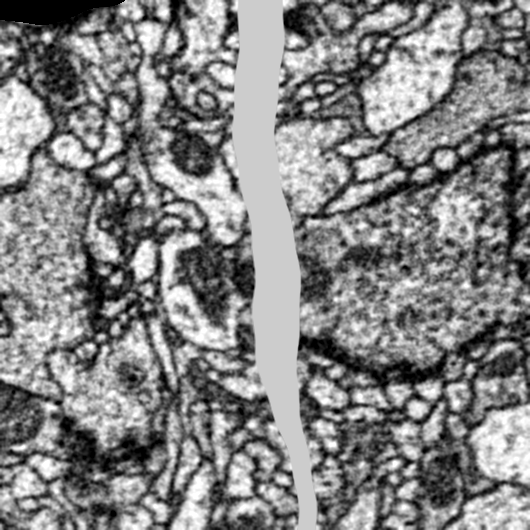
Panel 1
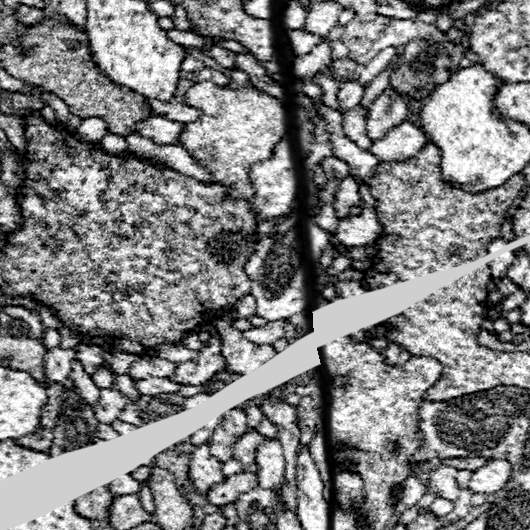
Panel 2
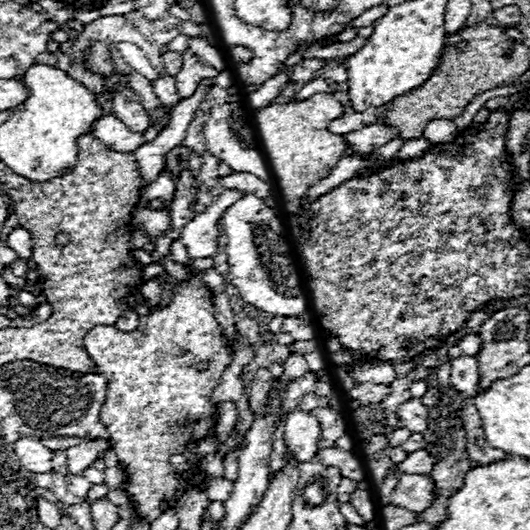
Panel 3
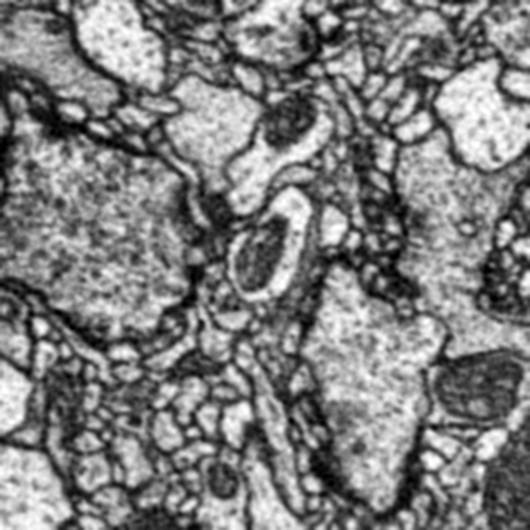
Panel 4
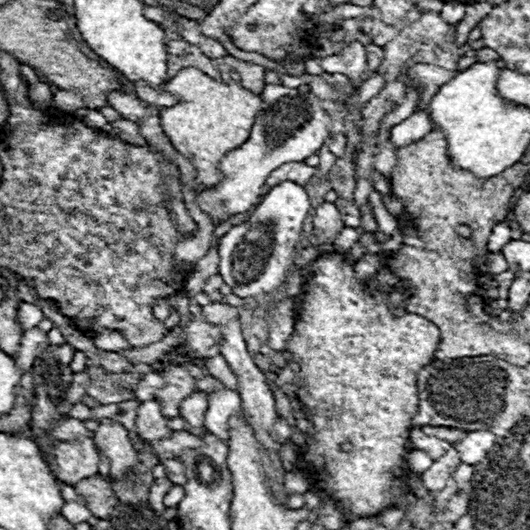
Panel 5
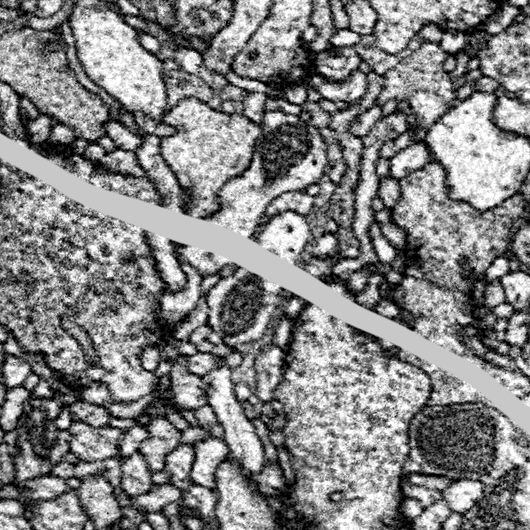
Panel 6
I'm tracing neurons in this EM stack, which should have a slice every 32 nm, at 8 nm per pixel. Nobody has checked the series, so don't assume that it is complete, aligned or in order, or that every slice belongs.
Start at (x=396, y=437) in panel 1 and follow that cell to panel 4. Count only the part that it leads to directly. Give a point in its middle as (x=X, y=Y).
(x=93, y=391)

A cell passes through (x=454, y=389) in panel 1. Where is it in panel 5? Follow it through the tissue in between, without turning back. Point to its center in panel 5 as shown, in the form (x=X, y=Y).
(x=34, y=342)

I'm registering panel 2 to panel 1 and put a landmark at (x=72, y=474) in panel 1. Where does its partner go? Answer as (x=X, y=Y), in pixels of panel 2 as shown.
(x=401, y=475)

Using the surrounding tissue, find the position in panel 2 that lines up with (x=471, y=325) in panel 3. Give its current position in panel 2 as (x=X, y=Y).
(x=49, y=322)

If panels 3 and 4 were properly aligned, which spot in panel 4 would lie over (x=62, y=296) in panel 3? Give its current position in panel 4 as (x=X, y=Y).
(x=468, y=286)

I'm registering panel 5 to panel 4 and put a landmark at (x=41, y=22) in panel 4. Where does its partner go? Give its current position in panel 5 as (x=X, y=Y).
(x=44, y=9)

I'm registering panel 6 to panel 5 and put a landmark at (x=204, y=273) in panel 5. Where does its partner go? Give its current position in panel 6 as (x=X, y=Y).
(x=193, y=323)

